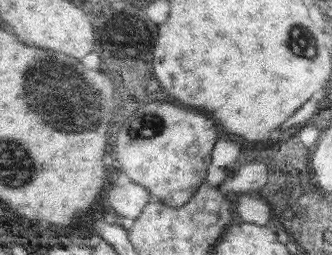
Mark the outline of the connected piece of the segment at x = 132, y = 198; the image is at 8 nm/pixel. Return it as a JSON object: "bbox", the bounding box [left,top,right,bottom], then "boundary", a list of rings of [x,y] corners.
{"bbox":[108,183,150,219],"boundary":[[[130,183],[126,187],[114,187],[108,193],[108,205],[118,215],[130,217],[130,219],[136,219],[148,201],[150,201],[148,191],[144,191],[144,187],[134,185],[134,183]]]}

